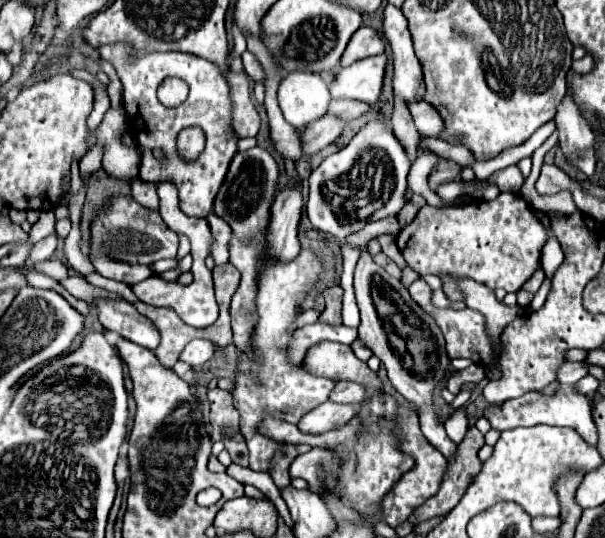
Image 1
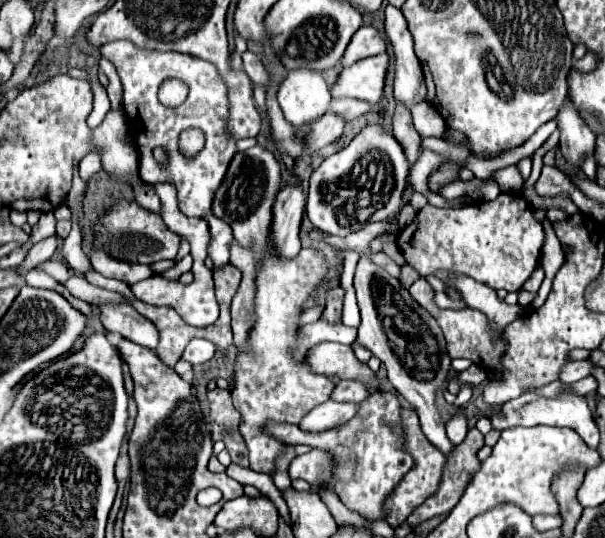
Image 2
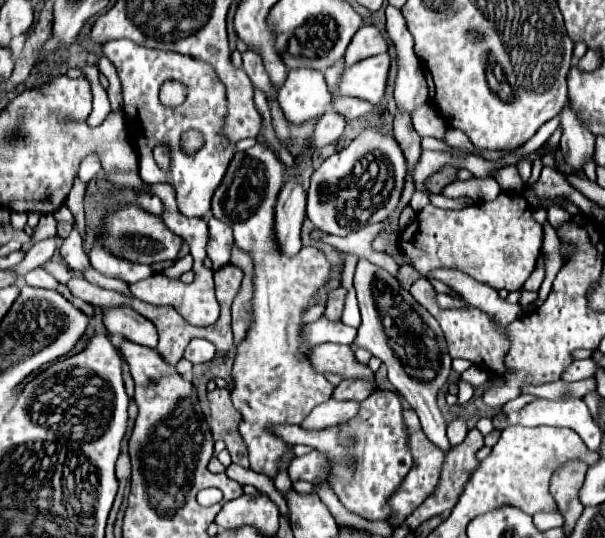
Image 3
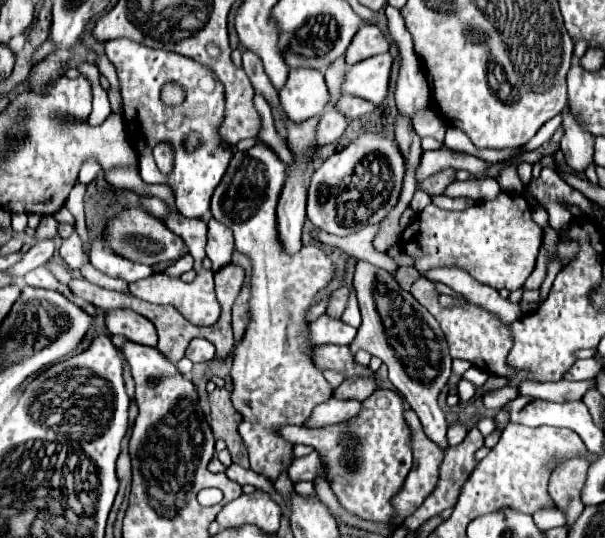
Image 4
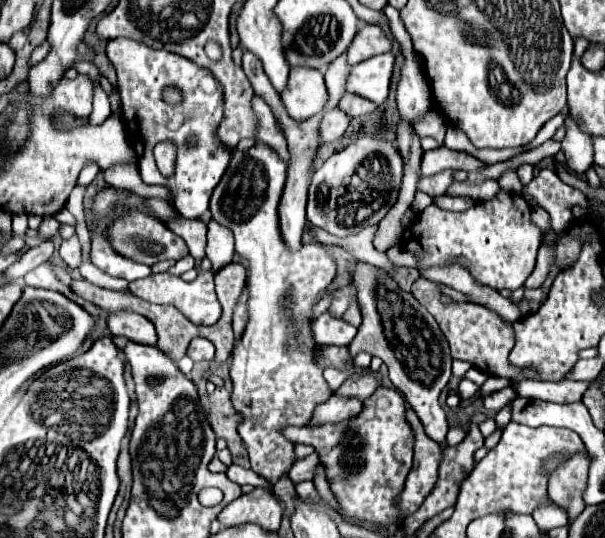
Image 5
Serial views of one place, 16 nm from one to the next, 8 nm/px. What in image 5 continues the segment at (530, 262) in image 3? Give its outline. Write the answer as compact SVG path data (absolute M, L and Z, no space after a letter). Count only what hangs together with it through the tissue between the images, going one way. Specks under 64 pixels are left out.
M500 190L494 200L476 202L464 212L440 210L430 204L404 230L402 248L416 256L418 268L460 264L478 282L495 290L516 290L526 282L536 264L536 254L542 242L542 232L530 220L530 206L520 194Z

